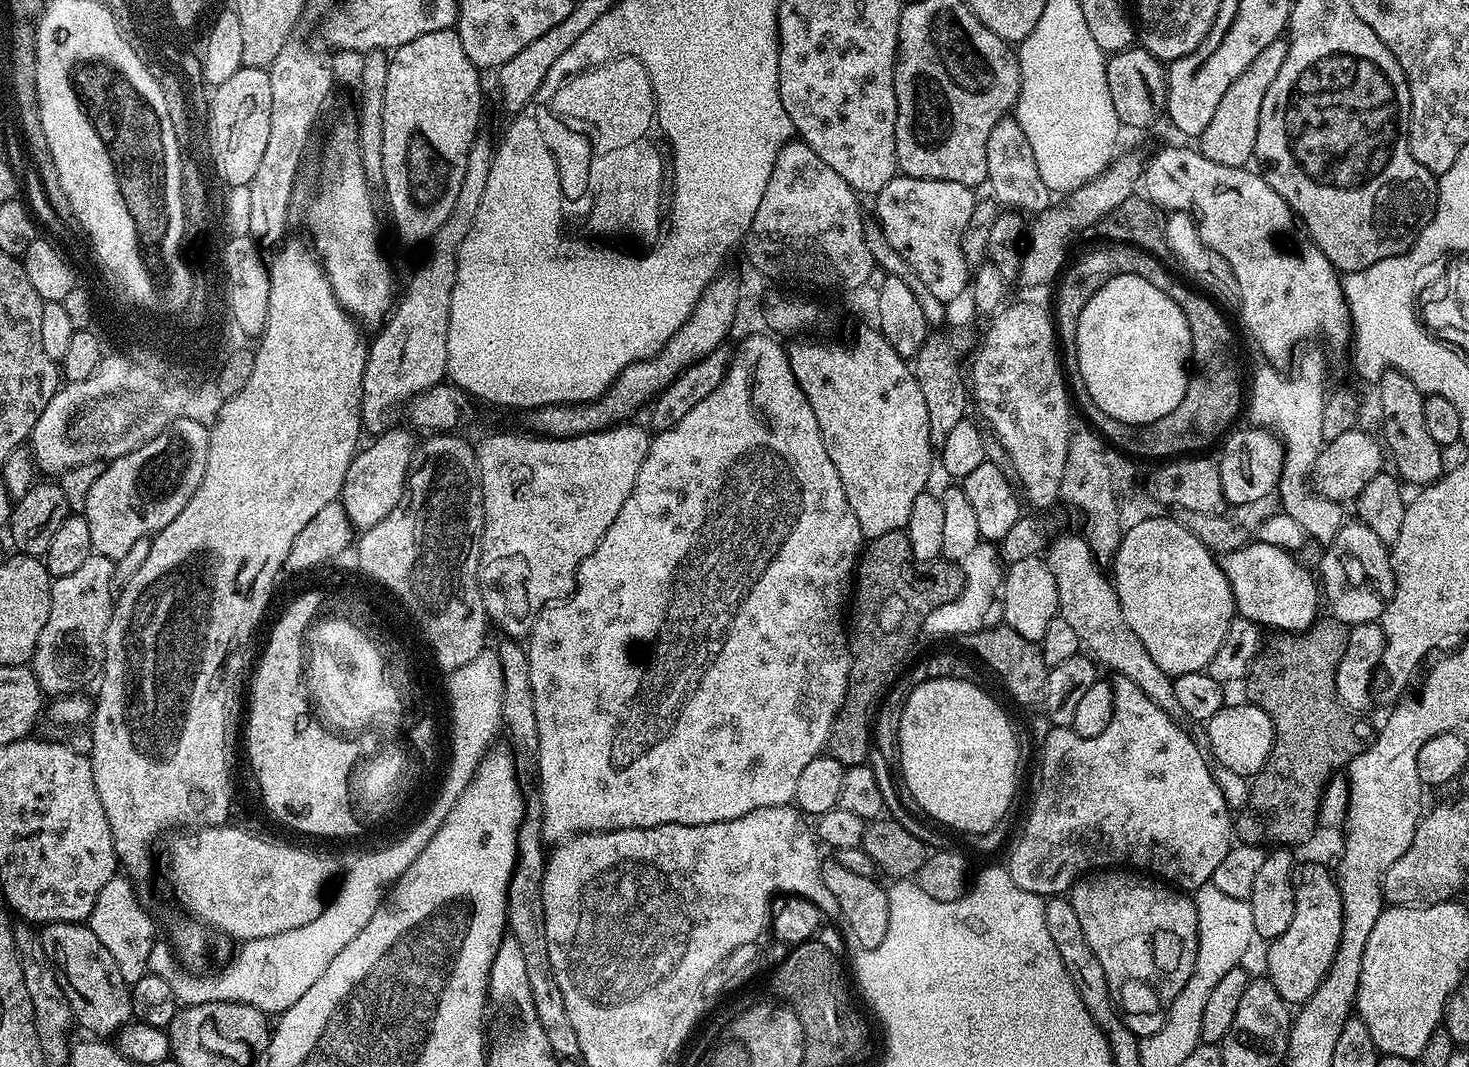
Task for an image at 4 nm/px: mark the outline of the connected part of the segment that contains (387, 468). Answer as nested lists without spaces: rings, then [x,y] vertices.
[[[395,426],[389,427],[373,440],[376,441],[369,448],[361,447],[353,455],[350,470],[346,470],[344,488],[340,492],[339,503],[343,504],[348,520],[356,530],[378,526],[378,522],[382,522],[382,518],[386,518],[386,514],[398,506],[418,447],[410,433]]]

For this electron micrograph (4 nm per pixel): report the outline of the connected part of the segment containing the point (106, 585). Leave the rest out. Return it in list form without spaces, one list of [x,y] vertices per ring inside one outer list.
[[[93,555],[65,576],[52,581],[50,618],[38,634],[30,667],[36,681],[49,697],[80,694],[87,684],[95,685],[104,670],[104,631],[112,617],[115,563],[105,556]]]

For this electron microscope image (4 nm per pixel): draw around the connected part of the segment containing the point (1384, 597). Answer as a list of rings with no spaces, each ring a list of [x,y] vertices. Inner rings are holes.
[[[1345,522],[1323,549],[1318,565],[1322,596],[1328,599],[1328,608],[1332,611],[1329,613],[1349,626],[1379,621],[1395,593],[1396,576],[1392,573],[1392,566],[1389,549],[1370,526]]]

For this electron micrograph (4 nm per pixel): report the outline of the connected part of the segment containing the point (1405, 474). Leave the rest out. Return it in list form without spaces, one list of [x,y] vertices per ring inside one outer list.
[[[1391,370],[1381,374],[1379,380],[1375,381],[1374,388],[1376,400],[1380,403],[1380,416],[1384,419],[1382,440],[1390,453],[1390,464],[1393,464],[1391,467],[1395,475],[1405,485],[1416,484],[1415,486],[1432,484],[1440,479],[1446,471],[1446,463],[1444,464],[1444,456],[1440,453],[1443,452],[1441,445],[1436,444],[1426,430],[1426,418],[1422,415],[1424,393],[1418,390],[1418,386],[1414,386],[1414,382],[1410,382],[1410,378],[1406,378],[1406,374]]]

